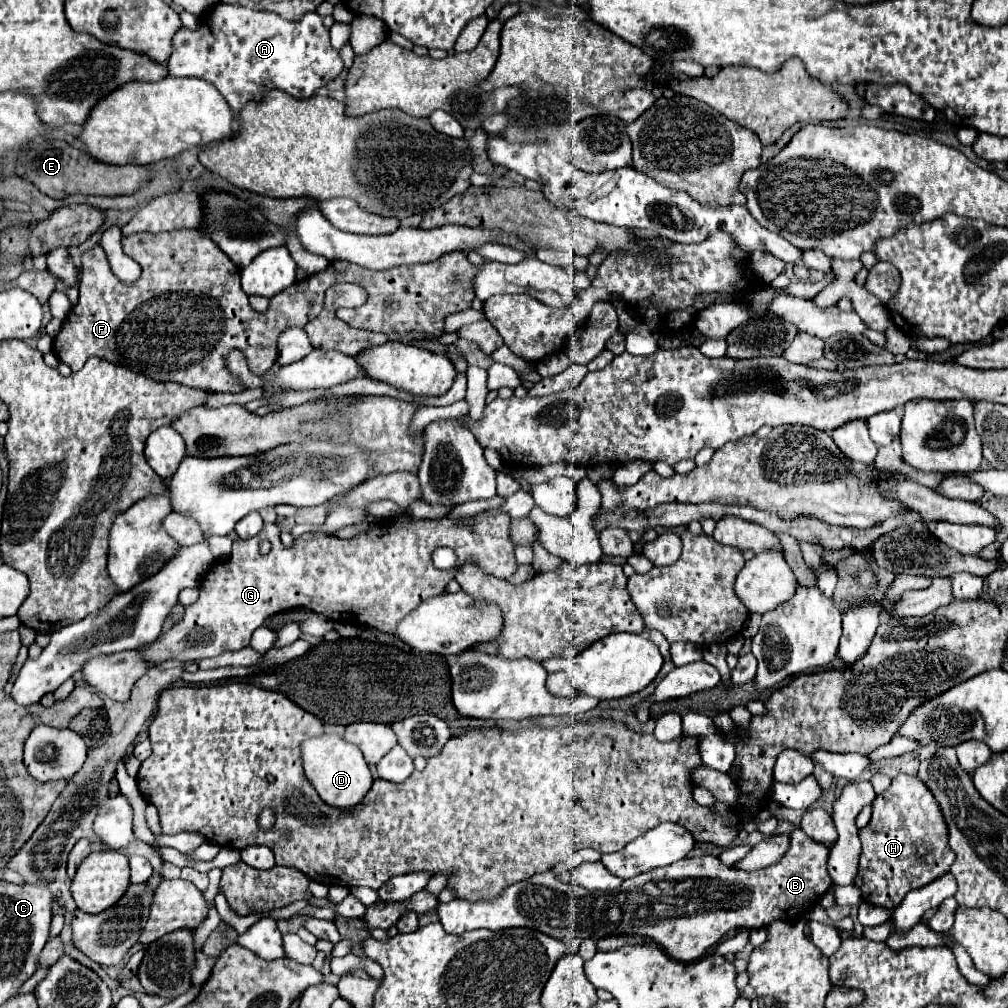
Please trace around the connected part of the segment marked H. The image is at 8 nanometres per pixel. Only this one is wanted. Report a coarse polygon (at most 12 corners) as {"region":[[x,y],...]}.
{"region":[[897,775],[859,829],[855,885],[895,909],[955,859],[921,779]]}

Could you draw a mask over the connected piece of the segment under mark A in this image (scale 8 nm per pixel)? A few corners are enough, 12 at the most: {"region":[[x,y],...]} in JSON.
{"region":[[219,3],[177,31],[173,77],[233,113],[265,89],[311,97],[343,69],[317,13]]}

